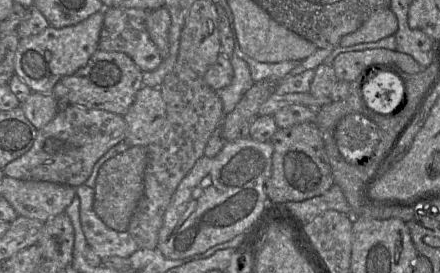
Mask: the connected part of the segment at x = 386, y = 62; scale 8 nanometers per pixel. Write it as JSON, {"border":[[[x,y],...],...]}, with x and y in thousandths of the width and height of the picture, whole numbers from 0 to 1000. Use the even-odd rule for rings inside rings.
{"border":[[[870,176],[780,190],[755,231],[766,289],[789,300],[802,300],[841,242],[902,245],[927,271],[964,253],[932,201]]]}

